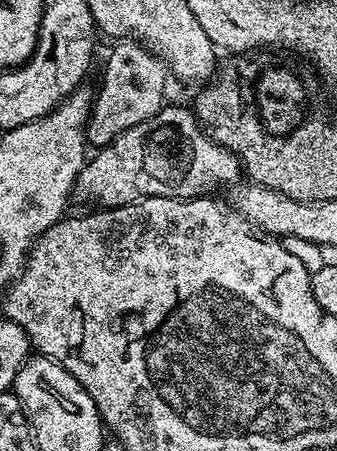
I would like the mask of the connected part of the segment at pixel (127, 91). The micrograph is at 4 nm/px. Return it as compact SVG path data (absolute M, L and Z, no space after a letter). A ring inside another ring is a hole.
M120 41L115 46L104 63L100 92L95 92L92 113L88 117L86 139L96 149L110 145L114 137L126 133L126 129L142 125L142 121L154 117L166 103L164 86L170 80L170 72L164 60L153 55L142 43Z

